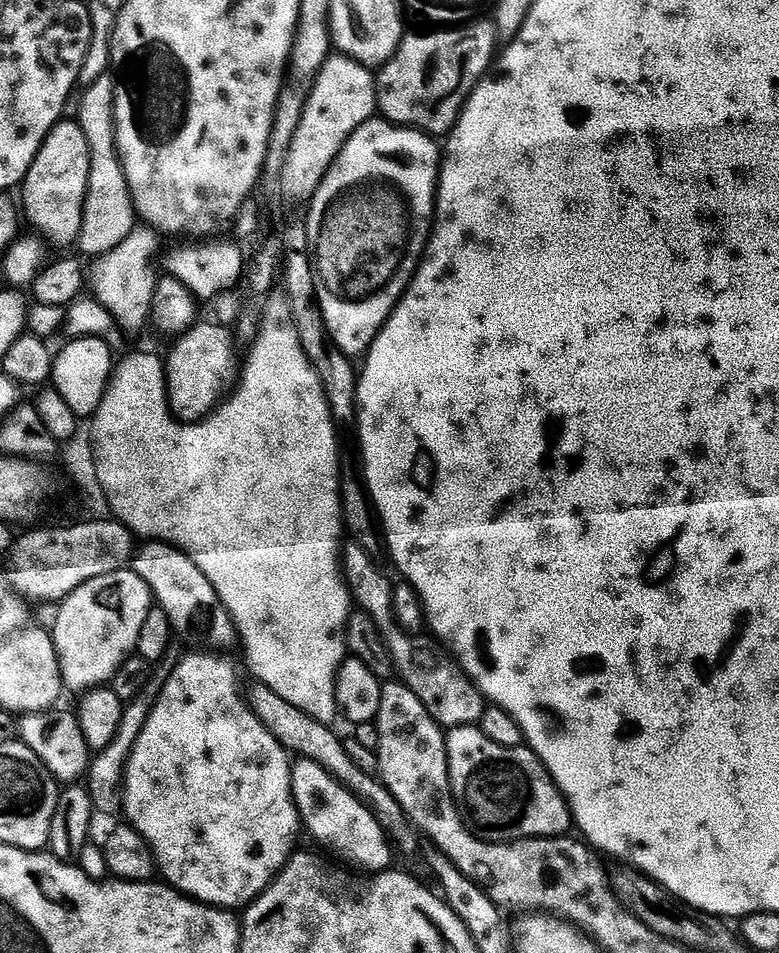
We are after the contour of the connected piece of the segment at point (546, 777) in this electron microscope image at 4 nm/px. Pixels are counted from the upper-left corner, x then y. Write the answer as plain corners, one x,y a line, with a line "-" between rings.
471,724
470,726
458,726
457,728
447,729
444,741
446,742
446,754
448,755
448,777
450,778
450,786
452,787
452,797
458,806
460,816
464,819
464,825
477,836
487,838
493,844
516,844
519,840
546,840
549,838
564,838
569,835
568,831
573,831
574,821
572,812
568,808
568,799
566,799
560,788
548,772
548,768
538,758
538,754
532,751
527,746
521,748
511,748
508,744
499,744
496,740
491,740
486,733
483,732
483,727

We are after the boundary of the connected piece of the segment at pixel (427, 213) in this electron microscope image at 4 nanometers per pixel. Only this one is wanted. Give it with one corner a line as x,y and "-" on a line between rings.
373,118
367,120
342,146
338,158
330,166
330,170
322,178
322,182
316,187
315,194
310,199
312,209
306,212
308,223
308,256
311,260
313,272
313,284
316,287
315,302
320,308
320,314
324,319
324,329
327,332
327,339
345,357
357,358
363,357
371,348
376,336
384,329
384,323
392,316
398,301
404,296
408,289
408,283
420,266
424,250
428,246
428,238
432,235
432,225
436,215
436,190
440,178
440,166
442,163
442,148
433,137
426,132
418,132
415,128
401,128
398,124
391,124
390,121
383,118

